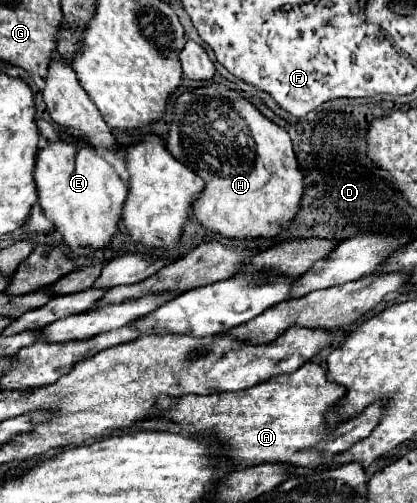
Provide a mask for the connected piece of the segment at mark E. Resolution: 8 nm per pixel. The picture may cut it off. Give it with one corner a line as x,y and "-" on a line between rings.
63,140
49,142
49,146
37,156
35,182
45,216
75,254
79,248
91,246
93,250
101,250
111,244
123,220
127,186
117,176
113,166
95,152
95,148
73,148
73,144

